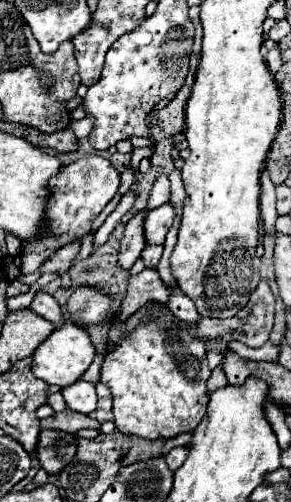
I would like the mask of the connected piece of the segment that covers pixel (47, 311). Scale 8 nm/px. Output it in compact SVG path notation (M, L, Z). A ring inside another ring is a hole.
M39 291L39 293L35 295L35 299L33 299L33 303L31 303L31 307L29 307L29 309L31 309L31 311L35 311L37 315L41 315L43 319L51 321L55 327L63 325L63 317L61 317L59 303L57 303L57 301L53 299L53 295L49 295L49 293Z

